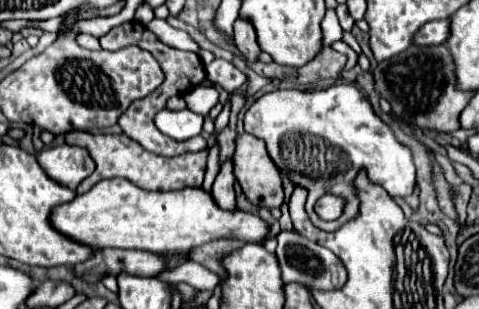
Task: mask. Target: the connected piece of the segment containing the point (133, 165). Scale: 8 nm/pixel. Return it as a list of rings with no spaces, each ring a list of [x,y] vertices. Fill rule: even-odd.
[[[68,132],[66,134],[66,144],[76,144],[88,150],[90,158],[96,164],[96,170],[92,172],[92,176],[88,176],[80,186],[78,186],[78,194],[88,192],[96,182],[104,180],[104,178],[126,178],[132,184],[144,188],[144,190],[180,190],[186,186],[194,186],[200,188],[204,174],[206,174],[206,160],[208,160],[208,150],[200,150],[200,152],[184,152],[180,156],[158,156],[152,154],[148,150],[144,150],[138,142],[134,142],[132,138],[128,138],[126,134],[90,134],[90,132]]]

